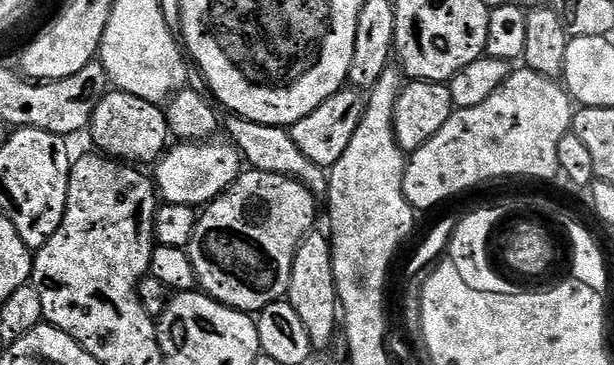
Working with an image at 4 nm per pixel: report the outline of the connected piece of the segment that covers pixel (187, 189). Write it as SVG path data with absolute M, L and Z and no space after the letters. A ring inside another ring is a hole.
M201 141L198 143L177 142L169 146L155 164L154 182L159 198L164 203L203 208L217 199L226 188L242 174L240 152L231 142Z

